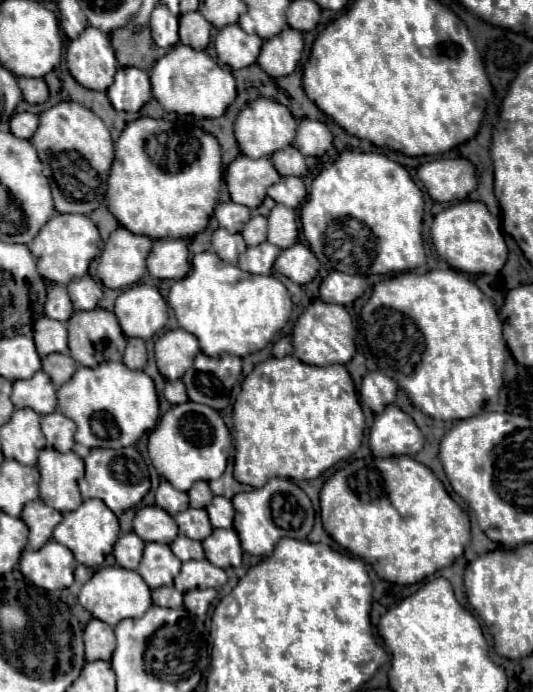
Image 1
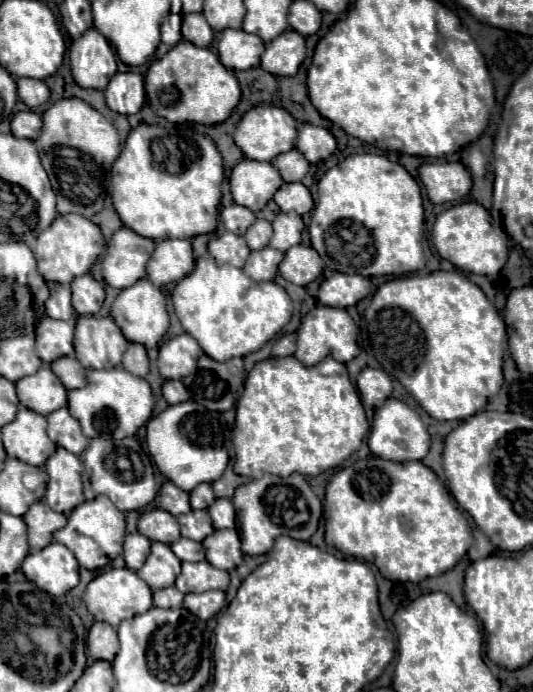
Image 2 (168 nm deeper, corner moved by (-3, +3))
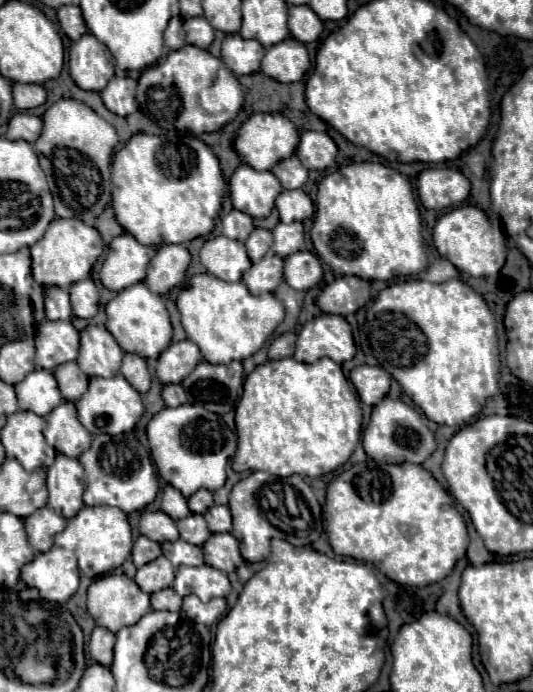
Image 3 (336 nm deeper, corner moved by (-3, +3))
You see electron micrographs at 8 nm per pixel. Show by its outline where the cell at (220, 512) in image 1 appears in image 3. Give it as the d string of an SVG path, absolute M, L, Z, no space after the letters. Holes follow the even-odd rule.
M213 505L205 513L205 521L211 533L225 533L231 531L231 511L225 505Z

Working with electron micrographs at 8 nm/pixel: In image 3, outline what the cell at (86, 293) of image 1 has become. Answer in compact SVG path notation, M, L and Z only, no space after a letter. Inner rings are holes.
M91 279L71 285L71 307L75 317L81 317L81 319L91 319L97 315L99 291Z

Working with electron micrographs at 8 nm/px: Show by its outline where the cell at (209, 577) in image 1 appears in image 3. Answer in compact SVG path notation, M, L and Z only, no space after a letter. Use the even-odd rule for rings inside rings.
M179 567L175 581L171 585L181 597L195 593L201 601L209 601L215 597L227 597L231 591L231 583L223 571L215 567Z

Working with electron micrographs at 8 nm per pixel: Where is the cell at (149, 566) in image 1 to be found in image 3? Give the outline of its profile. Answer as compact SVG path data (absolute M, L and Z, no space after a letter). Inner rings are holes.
M163 555L157 557L155 561L147 563L145 567L139 567L137 575L135 575L135 583L145 593L155 593L165 587L171 587L173 579L175 579L175 567Z

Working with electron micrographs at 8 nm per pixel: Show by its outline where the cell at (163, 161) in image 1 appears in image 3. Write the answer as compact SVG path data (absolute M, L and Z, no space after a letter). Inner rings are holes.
M137 133L113 157L111 187L113 187L111 191L113 211L119 225L127 233L131 233L139 243L159 247L165 243L187 243L211 233L215 225L215 217L219 215L219 209L221 209L225 179L221 175L219 159L201 139L193 135L169 139L169 137Z

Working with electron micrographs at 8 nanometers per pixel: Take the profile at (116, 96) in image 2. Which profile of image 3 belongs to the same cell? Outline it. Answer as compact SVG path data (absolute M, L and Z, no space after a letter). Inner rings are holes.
M113 77L107 83L105 91L101 91L101 99L111 113L125 117L137 111L135 87L137 87L137 81L131 77Z

